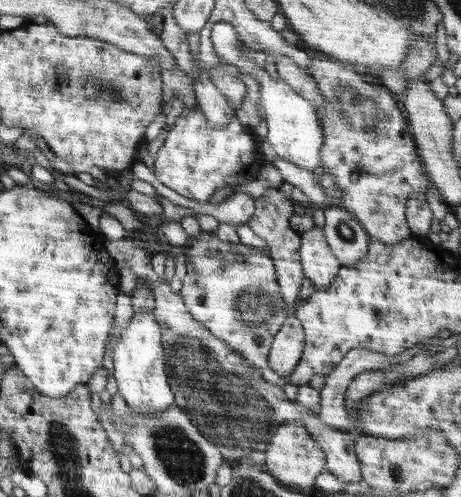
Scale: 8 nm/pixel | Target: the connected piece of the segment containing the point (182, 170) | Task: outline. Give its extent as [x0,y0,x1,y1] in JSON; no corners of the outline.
[154,105,264,202]

